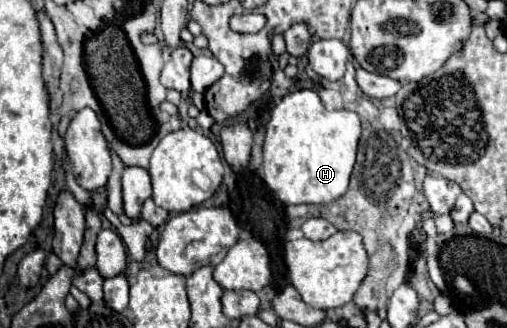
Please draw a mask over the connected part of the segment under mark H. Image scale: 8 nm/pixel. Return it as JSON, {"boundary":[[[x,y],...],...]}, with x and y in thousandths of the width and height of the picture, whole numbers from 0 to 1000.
{"boundary":[[[617,274],[566,287],[538,335],[519,433],[519,549],[562,622],[653,622],[688,567],[712,415],[708,354],[692,335],[641,335]]]}

